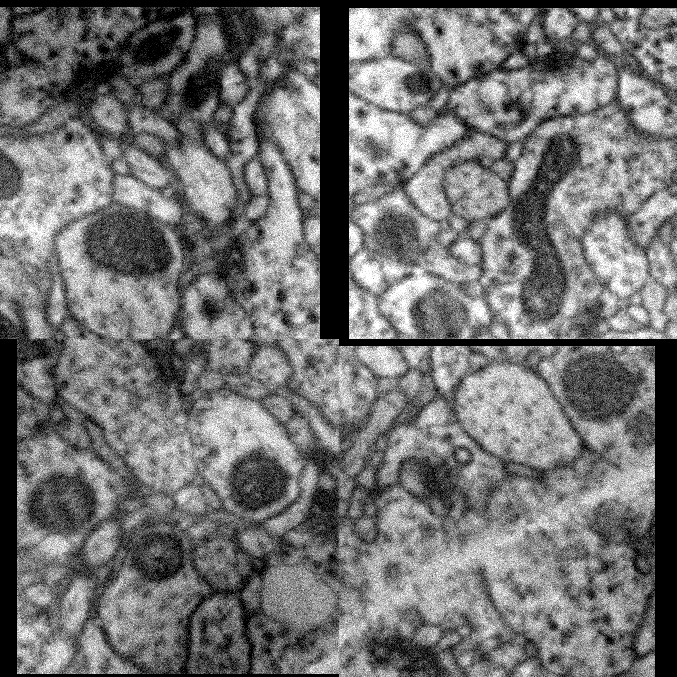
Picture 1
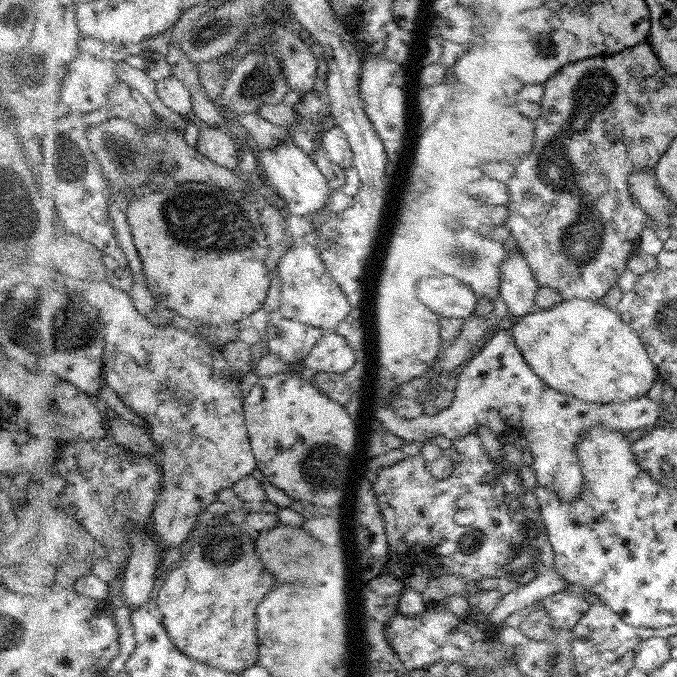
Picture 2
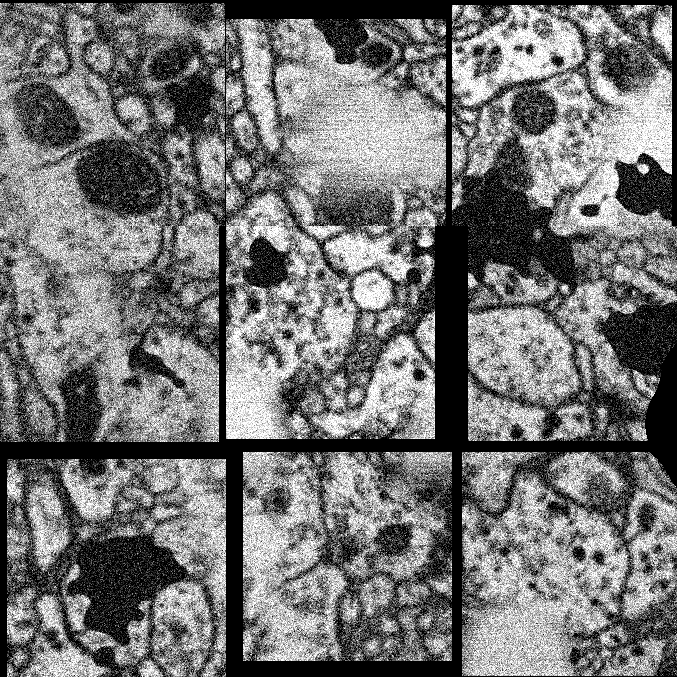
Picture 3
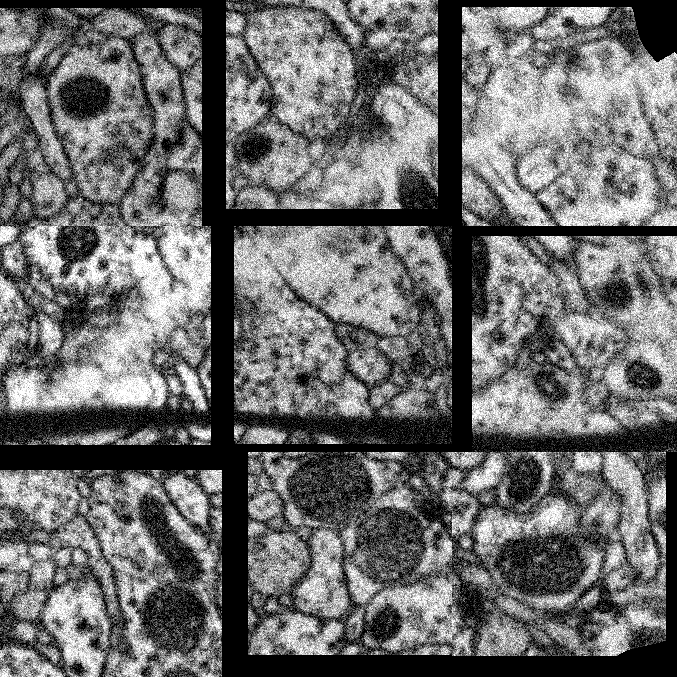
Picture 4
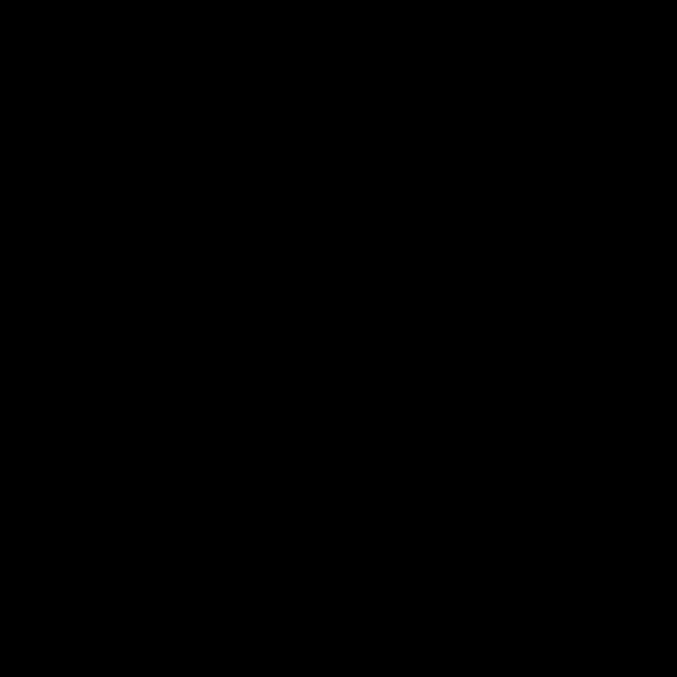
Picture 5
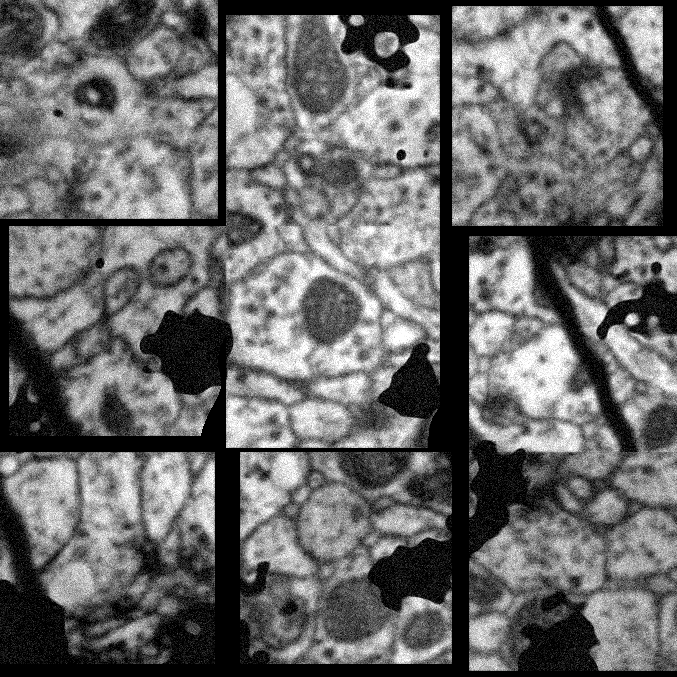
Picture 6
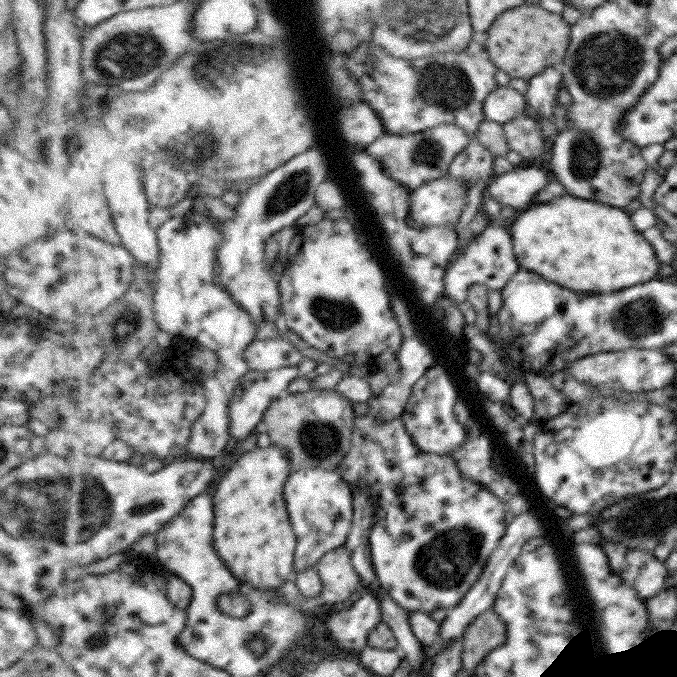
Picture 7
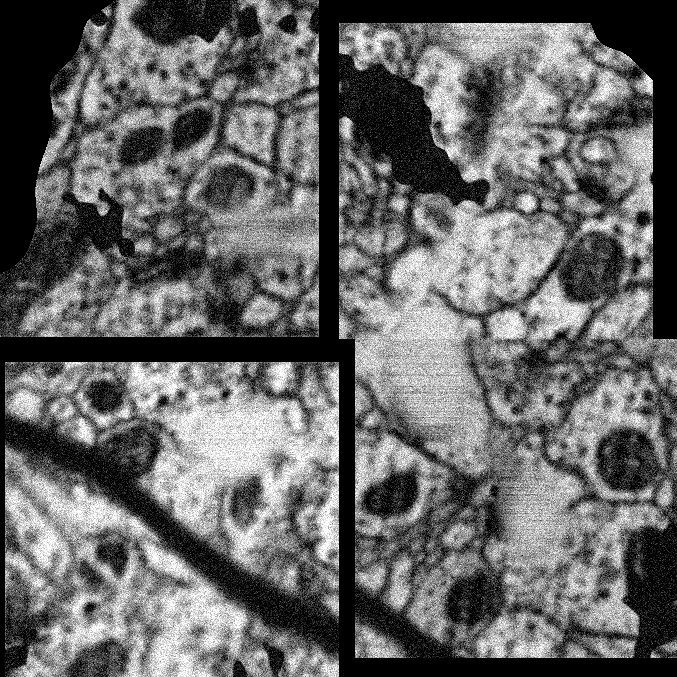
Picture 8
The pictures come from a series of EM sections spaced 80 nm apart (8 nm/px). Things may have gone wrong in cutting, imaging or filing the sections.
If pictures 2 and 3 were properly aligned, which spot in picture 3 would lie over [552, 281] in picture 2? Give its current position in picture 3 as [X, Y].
[491, 281]

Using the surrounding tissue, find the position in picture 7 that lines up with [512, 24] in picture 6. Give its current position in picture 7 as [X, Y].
[218, 299]

